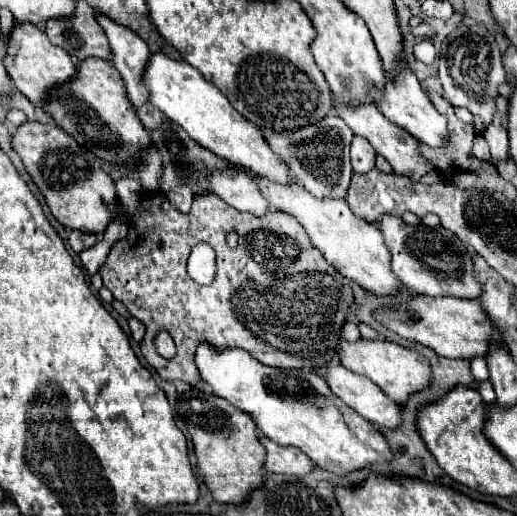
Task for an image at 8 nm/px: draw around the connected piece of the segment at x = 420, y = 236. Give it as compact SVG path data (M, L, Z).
M386 216L382 220L380 232L386 238L386 244L392 252L392 268L394 274L414 292L426 294L426 296L456 296L456 298L468 298L476 300L482 294L482 284L476 278L474 272L474 250L464 244L458 236L454 236L450 230L436 226L408 226L402 218Z

